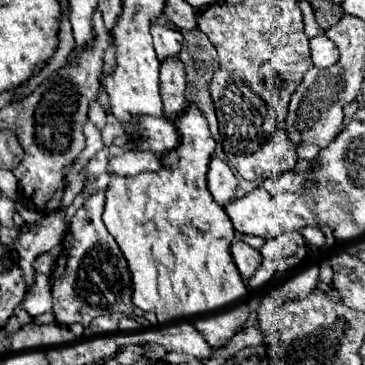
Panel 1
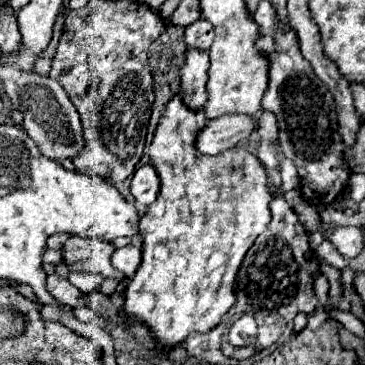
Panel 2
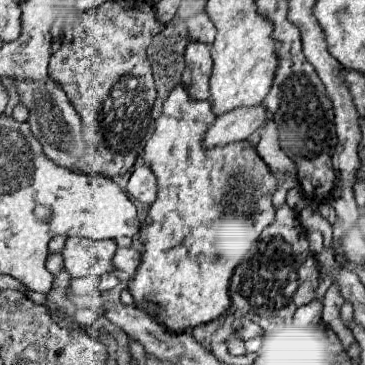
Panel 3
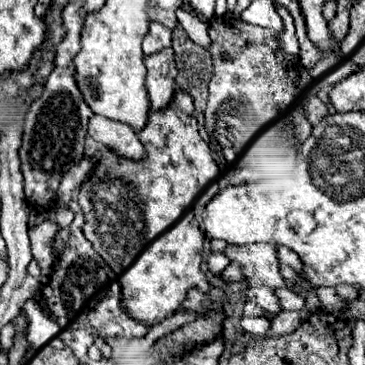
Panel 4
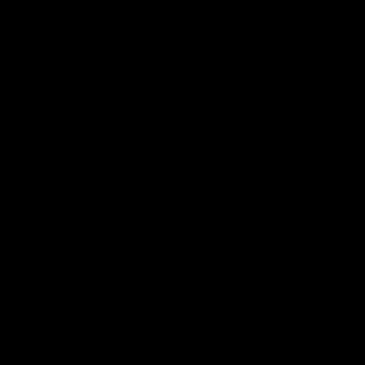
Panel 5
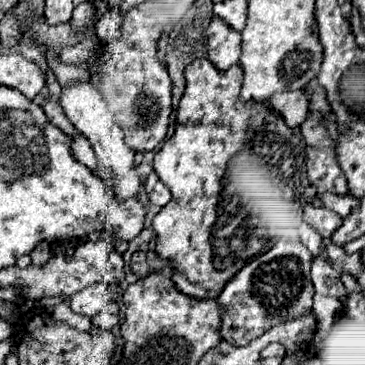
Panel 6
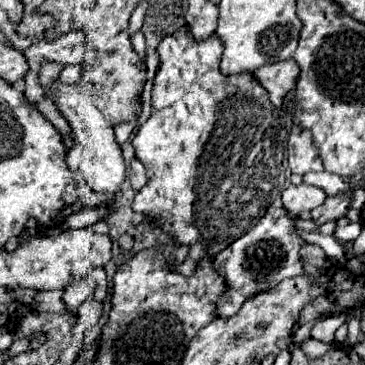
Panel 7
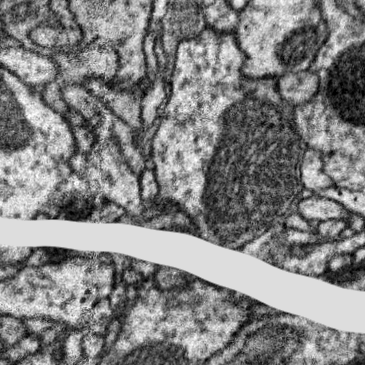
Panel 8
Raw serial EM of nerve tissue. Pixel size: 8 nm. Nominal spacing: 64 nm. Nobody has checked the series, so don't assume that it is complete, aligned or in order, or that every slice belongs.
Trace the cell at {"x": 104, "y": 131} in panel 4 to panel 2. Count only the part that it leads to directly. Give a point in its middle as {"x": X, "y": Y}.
{"x": 220, "y": 135}

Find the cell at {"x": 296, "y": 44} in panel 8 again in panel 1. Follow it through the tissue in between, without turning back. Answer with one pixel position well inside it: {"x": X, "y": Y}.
{"x": 133, "y": 89}

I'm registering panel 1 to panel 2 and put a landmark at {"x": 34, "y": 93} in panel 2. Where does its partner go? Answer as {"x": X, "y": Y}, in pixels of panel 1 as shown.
{"x": 330, "y": 82}

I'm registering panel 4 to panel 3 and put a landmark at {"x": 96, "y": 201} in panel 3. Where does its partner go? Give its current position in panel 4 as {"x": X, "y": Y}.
{"x": 247, "y": 206}

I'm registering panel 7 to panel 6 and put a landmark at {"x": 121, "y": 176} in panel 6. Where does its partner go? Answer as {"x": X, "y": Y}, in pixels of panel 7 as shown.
{"x": 102, "y": 161}

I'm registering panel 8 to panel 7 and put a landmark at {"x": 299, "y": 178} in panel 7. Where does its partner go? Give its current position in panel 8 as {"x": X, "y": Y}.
{"x": 311, "y": 190}

